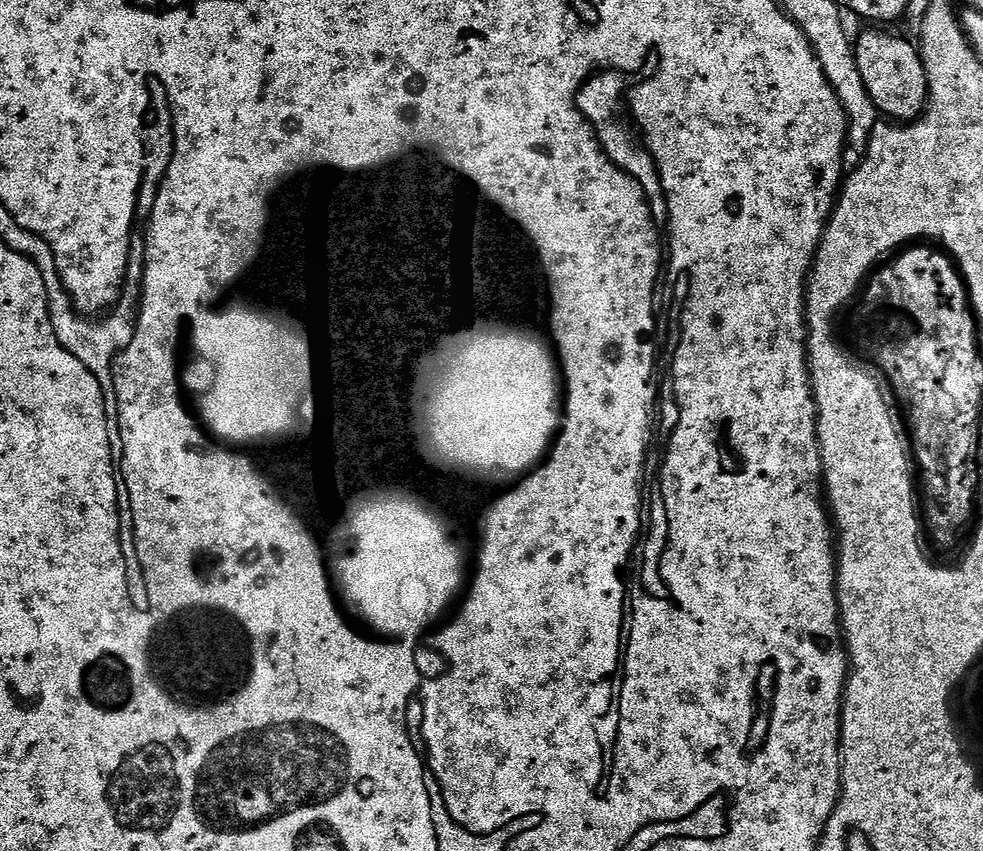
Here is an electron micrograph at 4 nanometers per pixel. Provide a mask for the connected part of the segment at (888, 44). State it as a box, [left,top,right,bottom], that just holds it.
[854,26,928,122]

